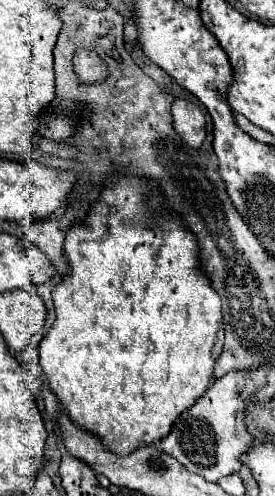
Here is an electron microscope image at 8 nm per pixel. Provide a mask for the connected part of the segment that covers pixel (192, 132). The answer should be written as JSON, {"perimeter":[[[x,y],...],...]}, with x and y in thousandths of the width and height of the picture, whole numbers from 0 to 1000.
{"perimeter":[[[636,200],[622,212],[622,236],[644,272],[687,292],[687,296],[731,296],[745,284],[745,232],[731,220],[673,200]]]}

